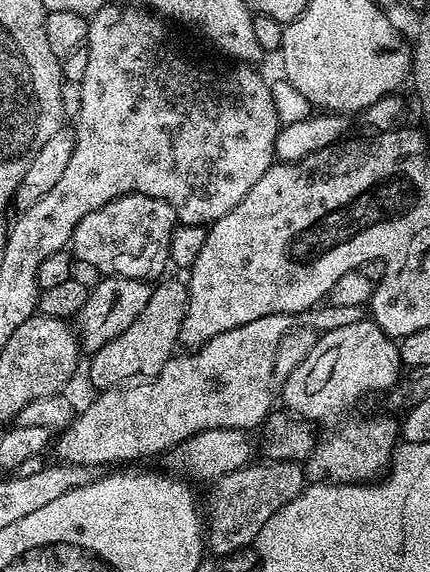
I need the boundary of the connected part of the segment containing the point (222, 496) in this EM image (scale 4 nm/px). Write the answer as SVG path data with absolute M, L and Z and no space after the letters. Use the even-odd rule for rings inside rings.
M269 459L263 462L263 465L251 463L226 473L209 486L210 502L204 505L204 541L211 554L225 555L253 546L264 523L306 488L308 477L299 462Z

